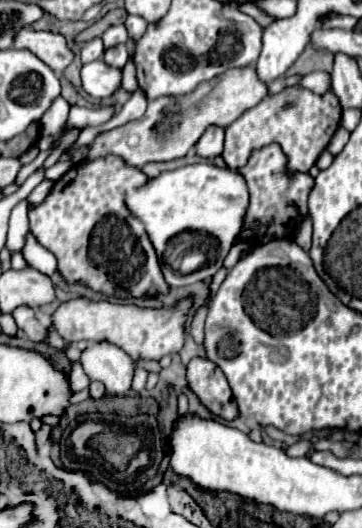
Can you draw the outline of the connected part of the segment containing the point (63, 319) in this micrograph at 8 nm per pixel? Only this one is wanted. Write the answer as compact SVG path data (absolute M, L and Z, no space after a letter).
M71 299L61 303L53 313L51 329L57 329L65 341L111 341L121 347L131 359L161 359L163 355L179 353L185 343L185 323L193 307L193 299L179 299L173 307L149 309L137 305L117 305L109 301L89 301L89 299Z

